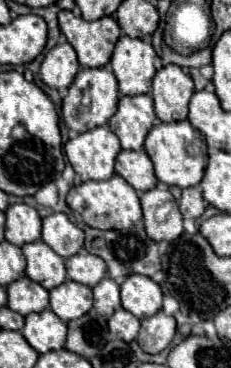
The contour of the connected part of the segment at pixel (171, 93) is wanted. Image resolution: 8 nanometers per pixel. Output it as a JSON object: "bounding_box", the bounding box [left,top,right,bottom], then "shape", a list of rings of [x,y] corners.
{"bounding_box":[152,65,194,121],"shape":[[[166,65],[156,71],[152,81],[154,111],[160,121],[184,121],[188,117],[188,101],[194,93],[190,75],[178,65]]]}

